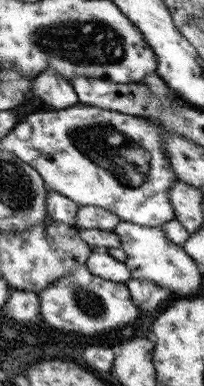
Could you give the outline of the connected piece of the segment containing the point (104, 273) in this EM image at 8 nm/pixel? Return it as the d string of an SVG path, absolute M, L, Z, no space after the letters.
M95 248L90 251L84 265L90 274L110 282L125 283L131 277L123 261L115 259L105 250Z

